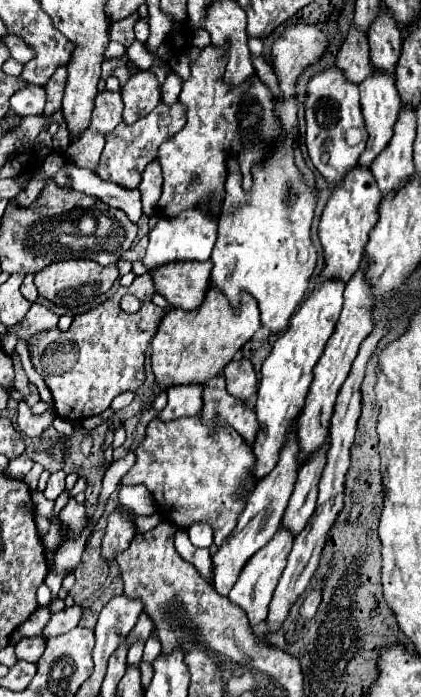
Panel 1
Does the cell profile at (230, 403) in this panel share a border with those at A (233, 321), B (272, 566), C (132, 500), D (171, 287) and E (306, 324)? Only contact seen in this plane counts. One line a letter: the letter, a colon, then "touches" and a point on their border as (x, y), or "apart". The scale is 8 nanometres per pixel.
A: touches (211, 377)
B: apart
C: apart
D: apart
E: touches (257, 425)

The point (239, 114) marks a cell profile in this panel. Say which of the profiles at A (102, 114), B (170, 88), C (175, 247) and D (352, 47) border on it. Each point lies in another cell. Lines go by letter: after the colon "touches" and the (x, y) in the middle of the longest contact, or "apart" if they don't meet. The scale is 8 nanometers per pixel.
A: apart
B: touches (180, 90)
C: touches (191, 207)
D: apart

